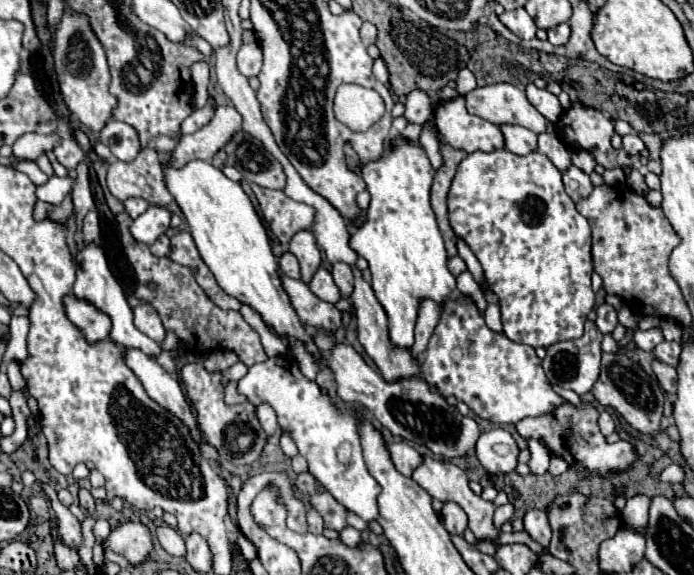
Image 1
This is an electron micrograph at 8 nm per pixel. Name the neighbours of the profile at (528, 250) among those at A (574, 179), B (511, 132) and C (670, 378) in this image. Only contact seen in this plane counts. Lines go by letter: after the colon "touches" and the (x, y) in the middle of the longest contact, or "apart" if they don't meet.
A: touches (565, 189)
B: touches (519, 154)
C: apart

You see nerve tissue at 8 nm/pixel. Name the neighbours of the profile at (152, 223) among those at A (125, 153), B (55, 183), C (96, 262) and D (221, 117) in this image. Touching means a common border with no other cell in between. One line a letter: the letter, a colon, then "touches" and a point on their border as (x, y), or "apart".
A: apart
B: apart
C: apart
D: apart

